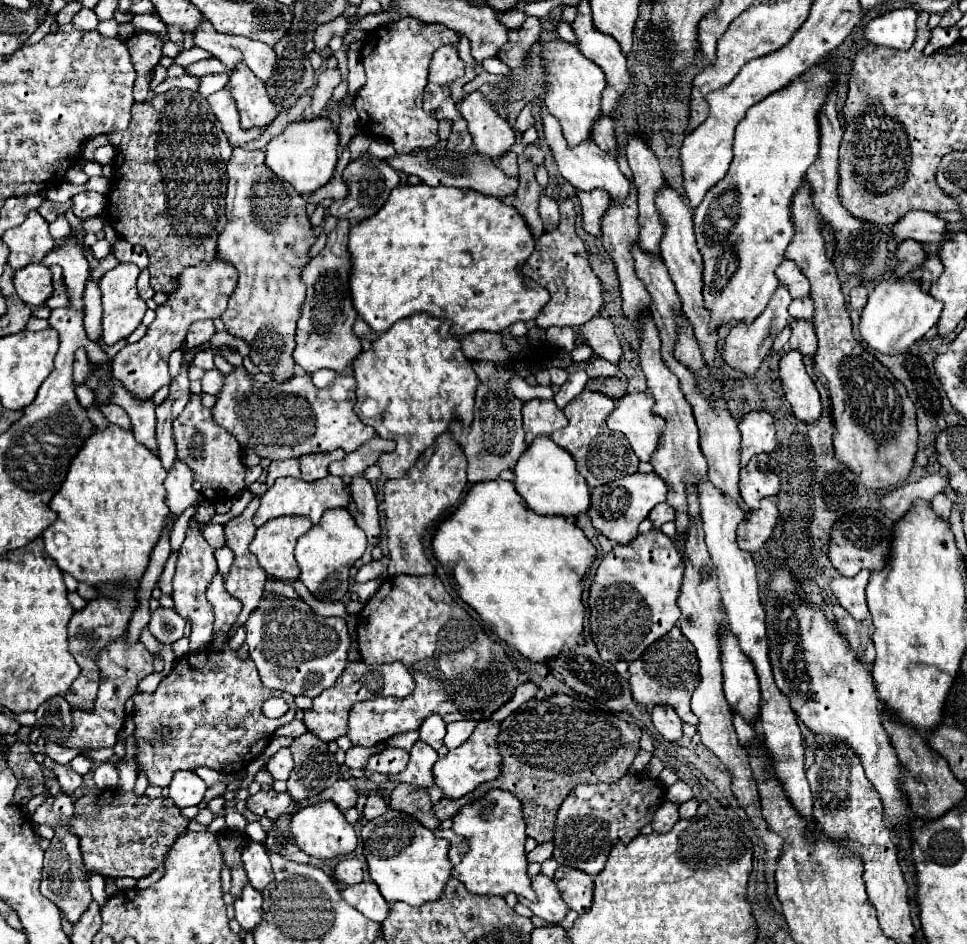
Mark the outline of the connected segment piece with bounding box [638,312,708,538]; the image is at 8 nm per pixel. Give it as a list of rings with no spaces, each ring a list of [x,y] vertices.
[[[644,312],[644,316],[640,318],[638,336],[640,336],[640,350],[638,350],[640,366],[642,366],[644,376],[646,376],[648,392],[654,398],[652,414],[660,416],[666,422],[664,432],[662,432],[660,442],[658,442],[658,448],[656,448],[656,454],[652,454],[650,462],[654,466],[654,472],[668,484],[668,500],[666,502],[676,510],[676,520],[674,522],[676,522],[678,538],[682,538],[688,524],[690,524],[688,502],[686,502],[688,494],[686,494],[684,484],[686,482],[696,484],[698,480],[704,480],[706,474],[708,474],[708,466],[706,466],[706,460],[704,460],[704,456],[700,452],[700,446],[698,446],[698,428],[696,428],[692,408],[686,402],[686,398],[682,396],[678,378],[672,372],[668,372],[668,368],[666,368],[666,364],[664,364],[664,360],[660,356],[660,336],[658,336],[658,328],[654,326],[654,320],[652,320],[650,312]]]

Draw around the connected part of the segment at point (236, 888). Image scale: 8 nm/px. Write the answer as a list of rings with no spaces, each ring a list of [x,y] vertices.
[[[240,866],[240,868],[234,868],[232,870],[232,888],[230,892],[234,896],[240,896],[242,894],[242,888],[248,884],[248,876],[246,876],[246,870]]]

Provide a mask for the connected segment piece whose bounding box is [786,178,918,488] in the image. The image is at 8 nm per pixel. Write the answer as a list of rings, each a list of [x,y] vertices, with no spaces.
[[[804,178],[802,186],[792,198],[792,222],[794,222],[794,236],[788,244],[786,258],[796,262],[802,268],[802,274],[810,280],[810,298],[814,300],[814,330],[818,336],[818,350],[814,354],[814,372],[818,380],[826,382],[826,388],[830,392],[830,402],[832,402],[832,420],[836,426],[834,432],[834,450],[836,458],[852,468],[852,472],[858,476],[858,480],[866,488],[896,488],[900,486],[912,466],[914,466],[914,454],[916,454],[916,440],[918,440],[918,430],[916,430],[916,412],[914,404],[910,402],[906,388],[902,382],[898,382],[892,372],[876,360],[874,354],[870,354],[852,334],[852,322],[850,314],[846,310],[844,294],[840,288],[840,280],[834,268],[834,234],[832,230],[822,222],[818,210],[814,208],[812,202],[812,188],[808,180]]]

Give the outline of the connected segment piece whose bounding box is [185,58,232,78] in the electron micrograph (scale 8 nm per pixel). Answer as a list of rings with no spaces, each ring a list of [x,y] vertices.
[[[210,58],[195,62],[185,68],[186,72],[196,77],[203,77],[211,73],[231,74],[231,70],[222,64],[217,58]]]

